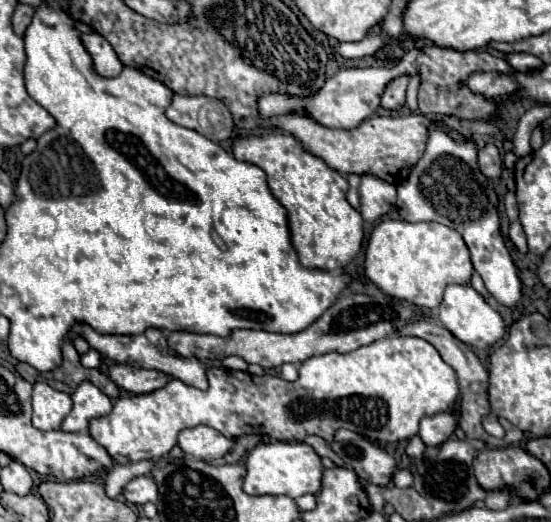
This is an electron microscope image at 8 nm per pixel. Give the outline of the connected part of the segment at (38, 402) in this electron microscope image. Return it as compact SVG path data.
M34 383L32 391L32 423L42 429L60 429L62 419L72 409L72 399L66 393L60 393L46 383Z

